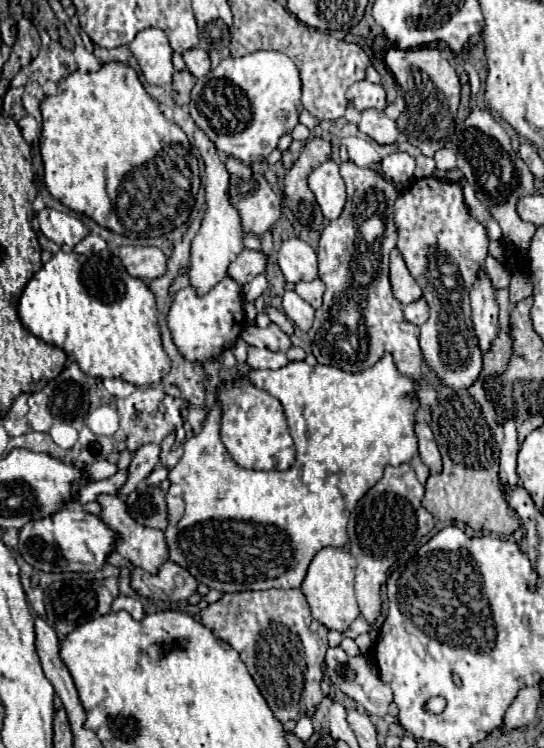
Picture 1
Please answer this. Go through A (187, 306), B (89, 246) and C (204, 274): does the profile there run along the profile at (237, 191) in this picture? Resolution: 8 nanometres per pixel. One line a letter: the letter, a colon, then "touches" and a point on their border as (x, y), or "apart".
A: apart
B: apart
C: touches (229, 196)

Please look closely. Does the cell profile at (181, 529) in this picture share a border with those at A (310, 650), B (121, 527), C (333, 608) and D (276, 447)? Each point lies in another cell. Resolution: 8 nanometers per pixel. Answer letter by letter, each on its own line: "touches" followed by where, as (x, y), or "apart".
A: touches (279, 588)
B: touches (166, 544)
C: touches (313, 558)
D: touches (285, 421)

